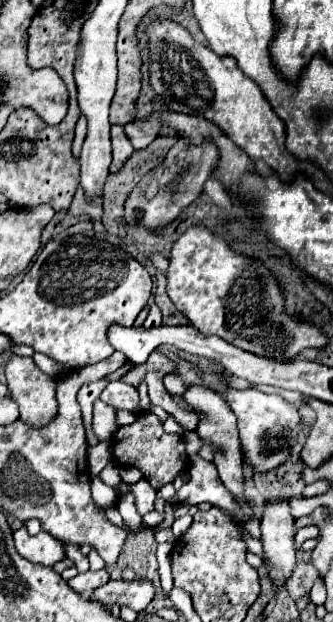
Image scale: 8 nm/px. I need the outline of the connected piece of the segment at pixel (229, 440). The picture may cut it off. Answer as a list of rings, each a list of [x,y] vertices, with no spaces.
[[[190,386],[184,394],[184,400],[196,410],[200,412],[204,418],[198,424],[196,434],[200,436],[200,440],[208,446],[214,448],[214,460],[212,464],[218,470],[218,476],[222,480],[222,484],[228,488],[230,494],[234,496],[244,496],[244,482],[242,482],[242,452],[240,452],[240,442],[238,442],[238,428],[236,428],[236,416],[230,410],[230,406],[224,402],[224,398],[204,386]]]

